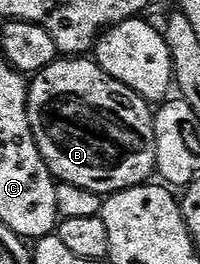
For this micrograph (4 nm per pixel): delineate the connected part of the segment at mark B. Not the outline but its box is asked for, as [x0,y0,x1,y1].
[28,56,156,196]

